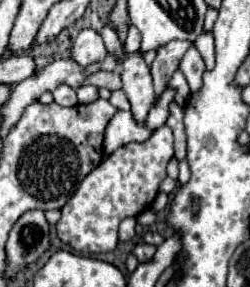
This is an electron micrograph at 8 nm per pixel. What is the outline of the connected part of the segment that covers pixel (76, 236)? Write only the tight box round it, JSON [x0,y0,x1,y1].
[57,125,173,253]

